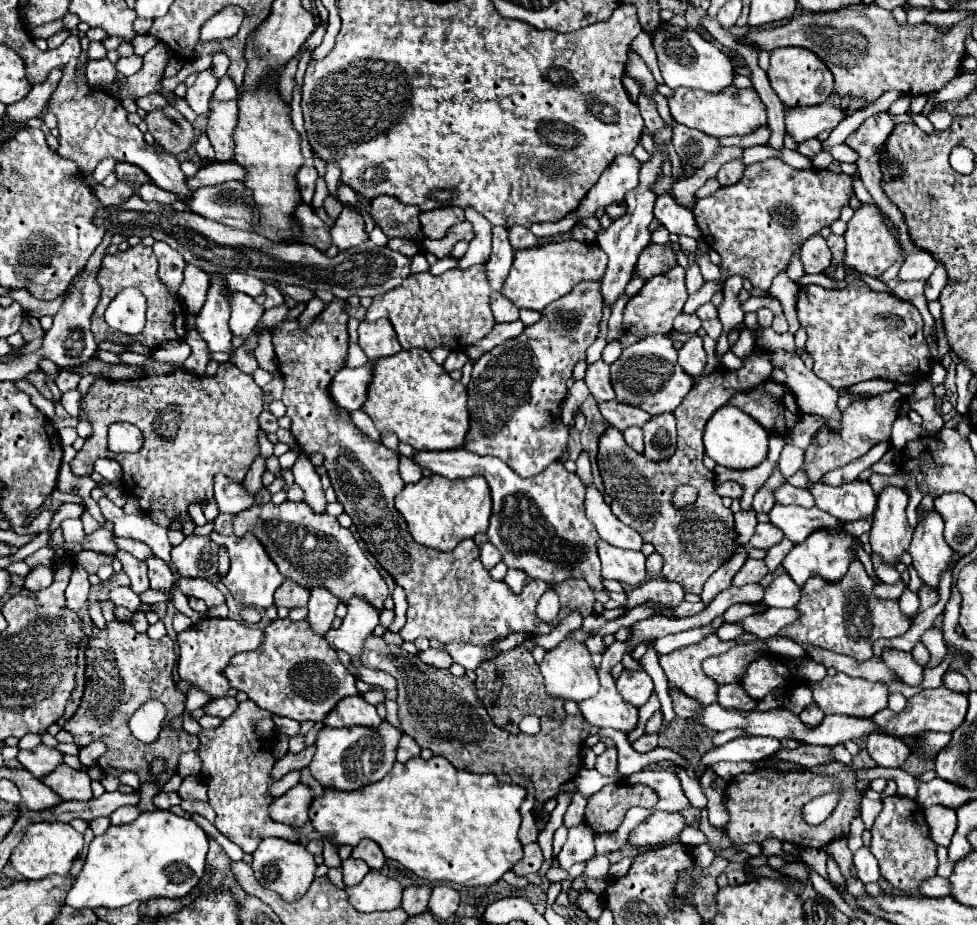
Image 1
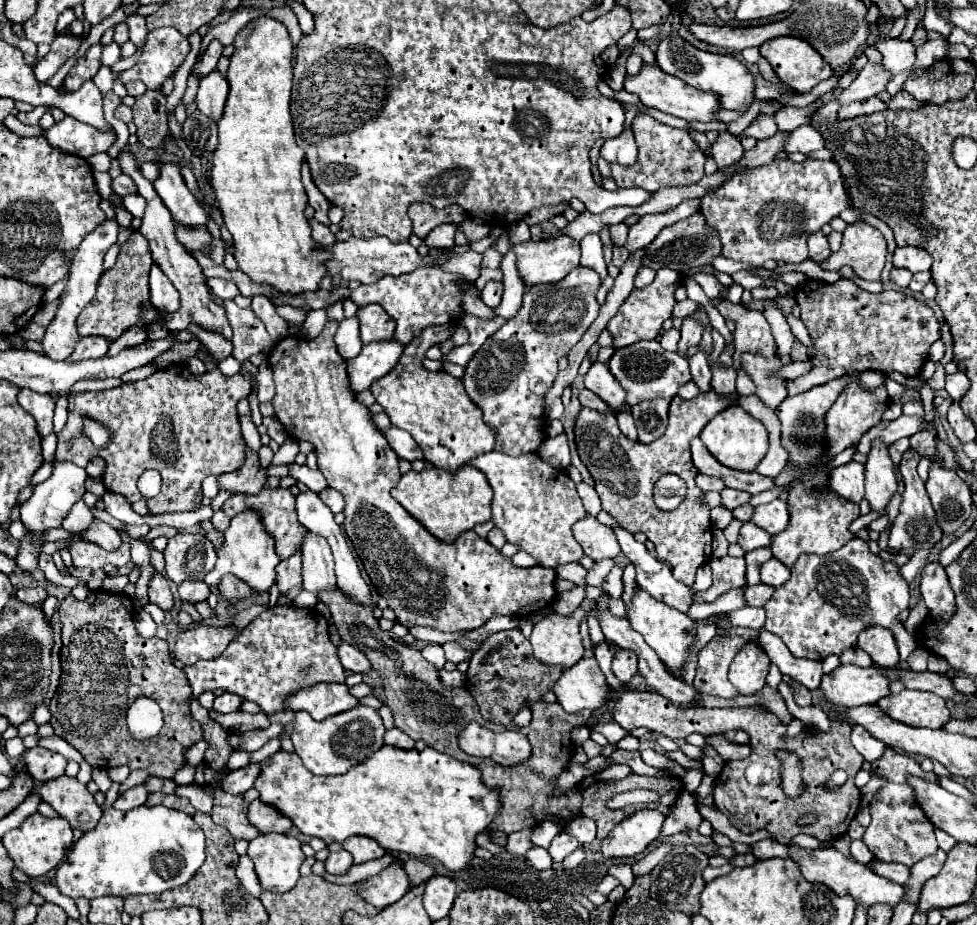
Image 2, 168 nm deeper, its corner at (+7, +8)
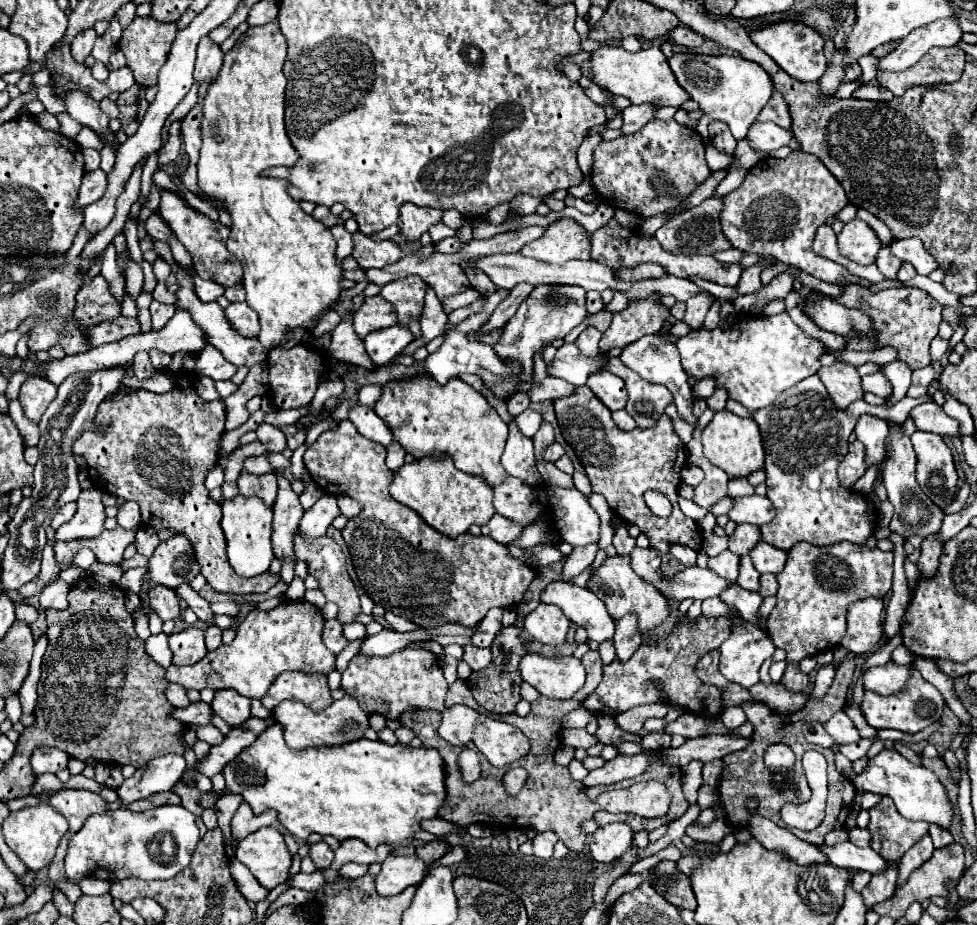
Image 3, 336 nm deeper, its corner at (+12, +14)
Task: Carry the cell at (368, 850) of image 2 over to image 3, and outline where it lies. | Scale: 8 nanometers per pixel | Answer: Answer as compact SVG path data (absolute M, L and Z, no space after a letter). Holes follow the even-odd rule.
M344 840L340 848L334 852L332 866L328 866L324 872L326 882L332 882L338 878L338 872L344 864L348 862L360 862L360 864L374 864L374 862L384 862L386 856L392 852L392 846L380 844L376 850L364 846L364 842L358 840Z

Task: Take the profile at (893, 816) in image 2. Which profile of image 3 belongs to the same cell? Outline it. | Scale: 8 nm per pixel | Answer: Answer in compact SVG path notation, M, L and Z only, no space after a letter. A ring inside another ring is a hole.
M882 798L880 804L868 810L872 832L872 848L884 860L902 858L906 850L910 850L926 832L928 822L910 822L902 818L890 798Z

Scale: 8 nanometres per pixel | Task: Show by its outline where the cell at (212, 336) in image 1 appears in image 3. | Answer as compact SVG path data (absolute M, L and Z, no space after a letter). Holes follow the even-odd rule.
M206 346L198 358L196 358L196 374L200 376L208 376L214 382L216 380L230 380L236 374L236 366L232 366L230 362L224 360L224 356L214 348L214 346Z

